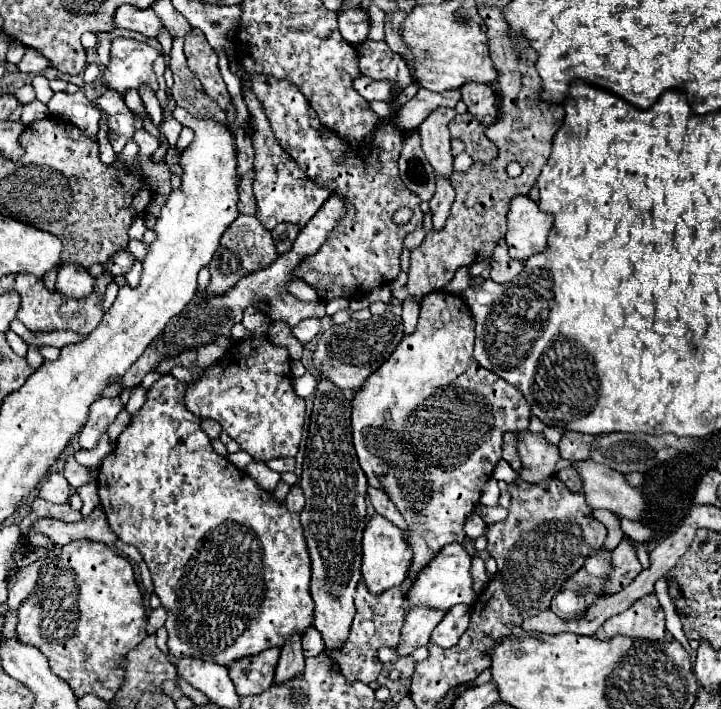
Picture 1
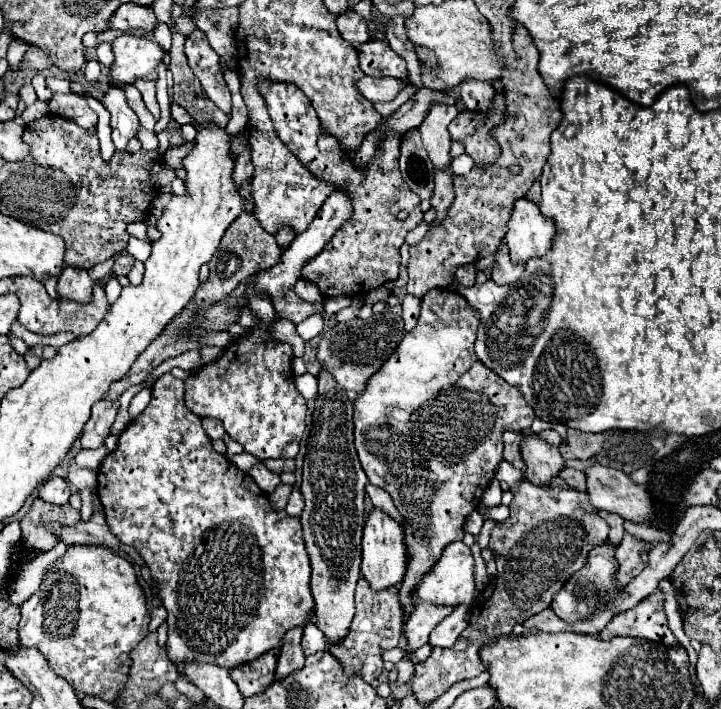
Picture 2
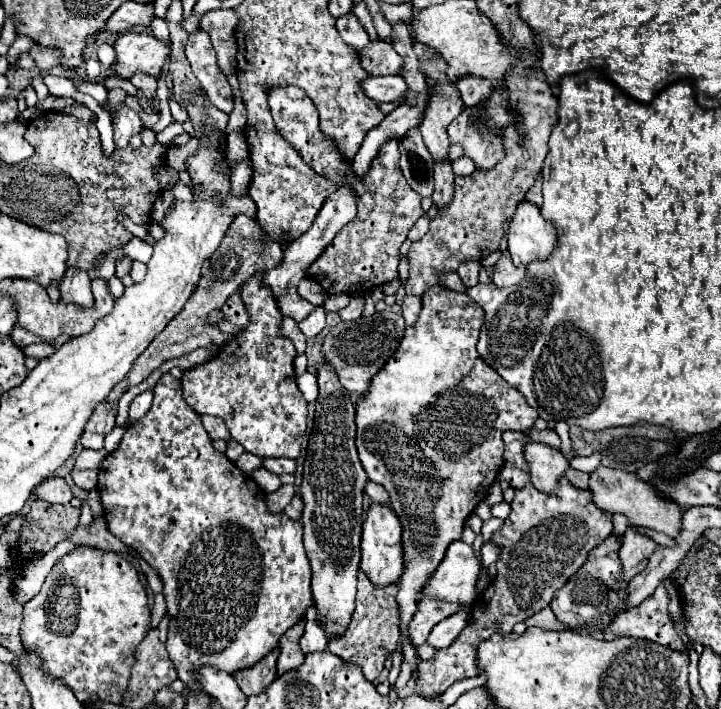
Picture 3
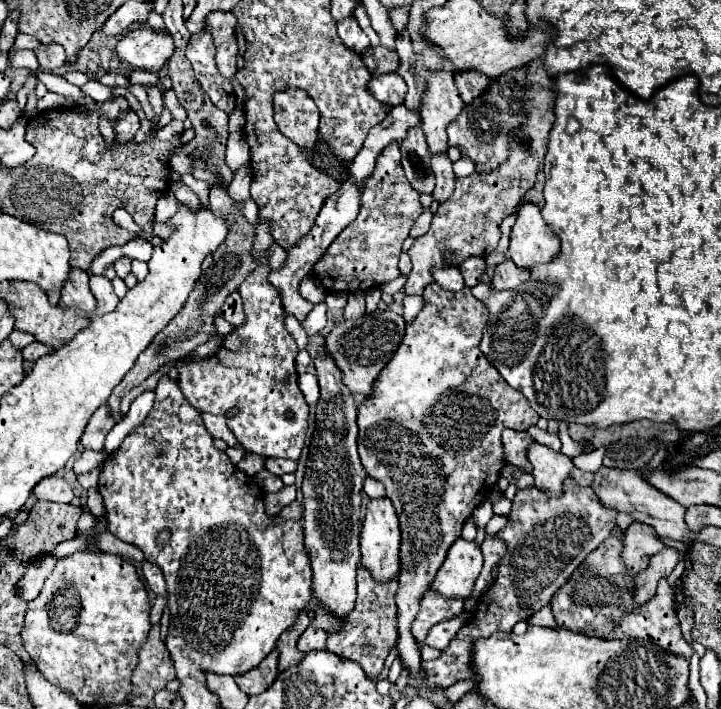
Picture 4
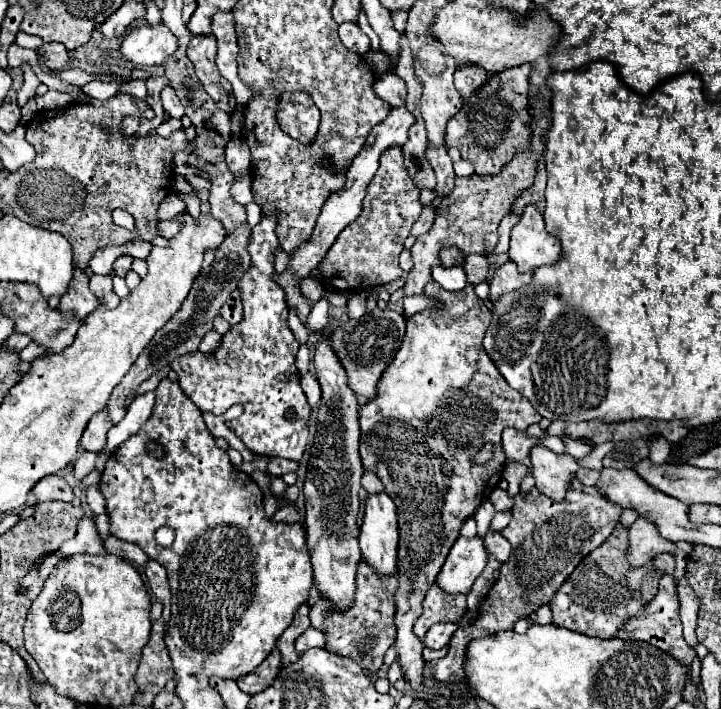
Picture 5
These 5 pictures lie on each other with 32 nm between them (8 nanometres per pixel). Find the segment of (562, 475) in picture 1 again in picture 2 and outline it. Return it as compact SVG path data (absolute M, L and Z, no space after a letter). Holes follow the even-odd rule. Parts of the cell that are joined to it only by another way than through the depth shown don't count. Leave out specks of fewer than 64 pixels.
M564 468L560 472L560 478L566 480L566 484L572 490L584 490L584 486L586 486L586 476L580 470L574 470L574 468Z

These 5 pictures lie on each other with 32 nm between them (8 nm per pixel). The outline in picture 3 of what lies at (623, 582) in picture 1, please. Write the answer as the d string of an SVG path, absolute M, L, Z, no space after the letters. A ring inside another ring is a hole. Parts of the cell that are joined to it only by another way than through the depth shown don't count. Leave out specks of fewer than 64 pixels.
M626 530L622 536L622 546L620 546L620 562L622 562L622 580L630 582L636 574L640 574L646 564L648 564L648 556L656 550L656 544L642 536L636 534L632 530Z

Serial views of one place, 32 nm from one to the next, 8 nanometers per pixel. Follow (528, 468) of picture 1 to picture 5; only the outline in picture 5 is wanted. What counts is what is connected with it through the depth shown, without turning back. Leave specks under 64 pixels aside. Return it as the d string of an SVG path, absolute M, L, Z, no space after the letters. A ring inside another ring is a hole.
M542 444L532 448L530 460L532 460L532 476L536 480L536 488L552 500L562 500L568 490L568 482L580 468L576 460L568 454L556 454L544 448Z

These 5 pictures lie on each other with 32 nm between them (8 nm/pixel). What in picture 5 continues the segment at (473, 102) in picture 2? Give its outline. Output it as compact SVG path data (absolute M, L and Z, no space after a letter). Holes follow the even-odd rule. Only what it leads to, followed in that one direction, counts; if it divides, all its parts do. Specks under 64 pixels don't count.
M460 66L454 72L456 90L462 94L464 100L468 100L468 96L472 96L476 88L482 88L484 80L488 80L488 74L480 66Z

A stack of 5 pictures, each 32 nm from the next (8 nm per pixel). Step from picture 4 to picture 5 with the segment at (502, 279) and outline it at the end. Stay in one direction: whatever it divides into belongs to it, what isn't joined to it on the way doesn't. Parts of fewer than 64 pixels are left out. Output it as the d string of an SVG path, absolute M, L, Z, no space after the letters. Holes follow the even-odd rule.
M506 262L496 268L496 272L490 280L492 298L498 298L500 294L506 294L506 292L516 292L518 288L522 288L528 282L532 282L532 272L518 272L516 264Z

